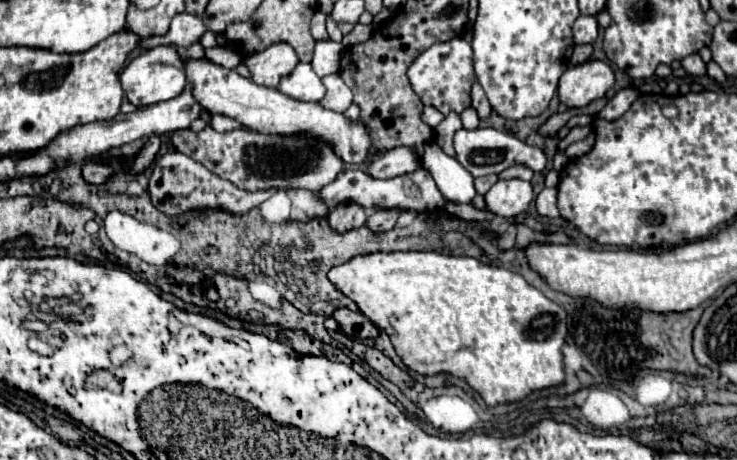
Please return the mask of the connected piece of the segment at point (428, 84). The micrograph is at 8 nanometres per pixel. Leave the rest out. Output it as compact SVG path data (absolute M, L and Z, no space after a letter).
M454 37L446 43L432 45L430 49L418 55L414 65L410 65L408 79L410 79L414 93L422 99L424 105L432 105L444 115L448 115L450 111L460 113L464 107L470 105L470 87L474 81L470 43L462 37Z

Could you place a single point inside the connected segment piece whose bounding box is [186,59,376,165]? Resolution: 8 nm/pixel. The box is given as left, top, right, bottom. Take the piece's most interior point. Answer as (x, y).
(218, 90)

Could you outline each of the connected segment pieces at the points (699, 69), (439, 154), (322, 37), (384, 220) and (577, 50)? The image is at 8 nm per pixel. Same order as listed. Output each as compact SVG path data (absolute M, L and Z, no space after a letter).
M692 53L690 57L684 57L684 59L682 59L682 67L684 67L690 75L704 75L704 73L706 73L706 65L704 65L704 61L700 59L698 53Z
M426 141L422 161L448 201L472 203L476 195L472 175L454 157L446 155L436 141Z
M320 11L312 17L312 27L310 27L310 31L312 31L312 37L314 37L316 41L330 41L330 37L328 37L328 33L326 33L324 21L326 21L326 17L324 17L324 13L320 13Z
M380 209L376 215L366 219L366 225L372 231L390 231L396 225L398 217L404 215L404 213L406 211L400 211L400 209Z
M576 45L574 47L574 53L570 57L570 63L572 65L578 65L578 63L584 63L590 59L590 53L592 53L592 45Z

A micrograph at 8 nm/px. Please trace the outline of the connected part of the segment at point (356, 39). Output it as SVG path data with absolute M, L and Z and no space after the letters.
M356 23L356 25L354 25L354 29L352 29L348 35L344 35L342 45L344 45L344 47L358 45L358 43L362 43L362 41L368 41L368 39L370 39L370 35L372 35L372 25Z

